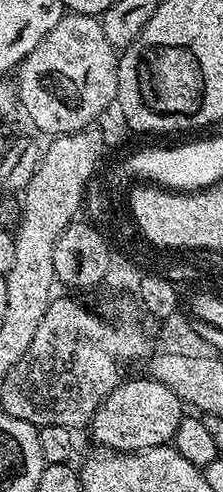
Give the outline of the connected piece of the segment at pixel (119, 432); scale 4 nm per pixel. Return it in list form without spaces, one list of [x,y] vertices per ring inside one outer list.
[[[150,377],[121,382],[97,409],[89,424],[89,432],[100,448],[126,453],[162,447],[174,440],[177,425],[183,420],[185,404],[161,381]]]

